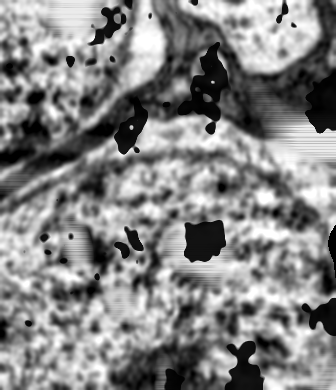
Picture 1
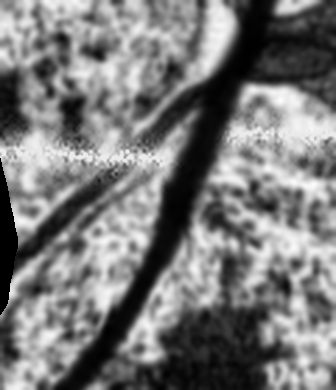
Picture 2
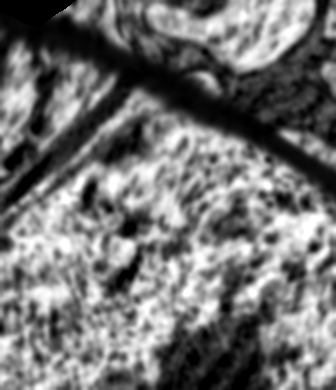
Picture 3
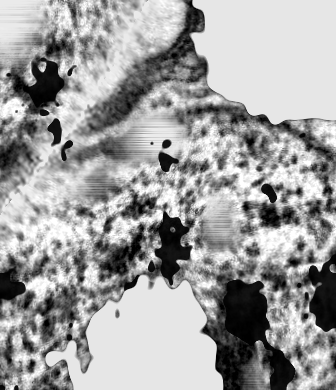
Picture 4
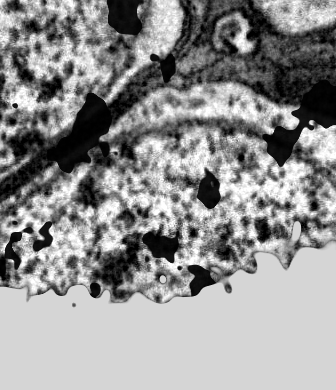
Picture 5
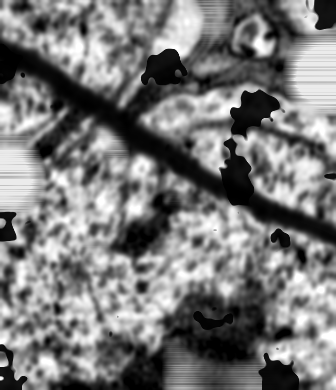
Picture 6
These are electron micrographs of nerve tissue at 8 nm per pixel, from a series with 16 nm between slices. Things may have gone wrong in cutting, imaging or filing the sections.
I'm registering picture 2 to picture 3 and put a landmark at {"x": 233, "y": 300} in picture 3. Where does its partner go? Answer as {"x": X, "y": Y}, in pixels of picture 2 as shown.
{"x": 232, "y": 291}

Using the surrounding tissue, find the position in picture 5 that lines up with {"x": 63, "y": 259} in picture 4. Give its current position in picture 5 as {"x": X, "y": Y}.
{"x": 55, "y": 262}

